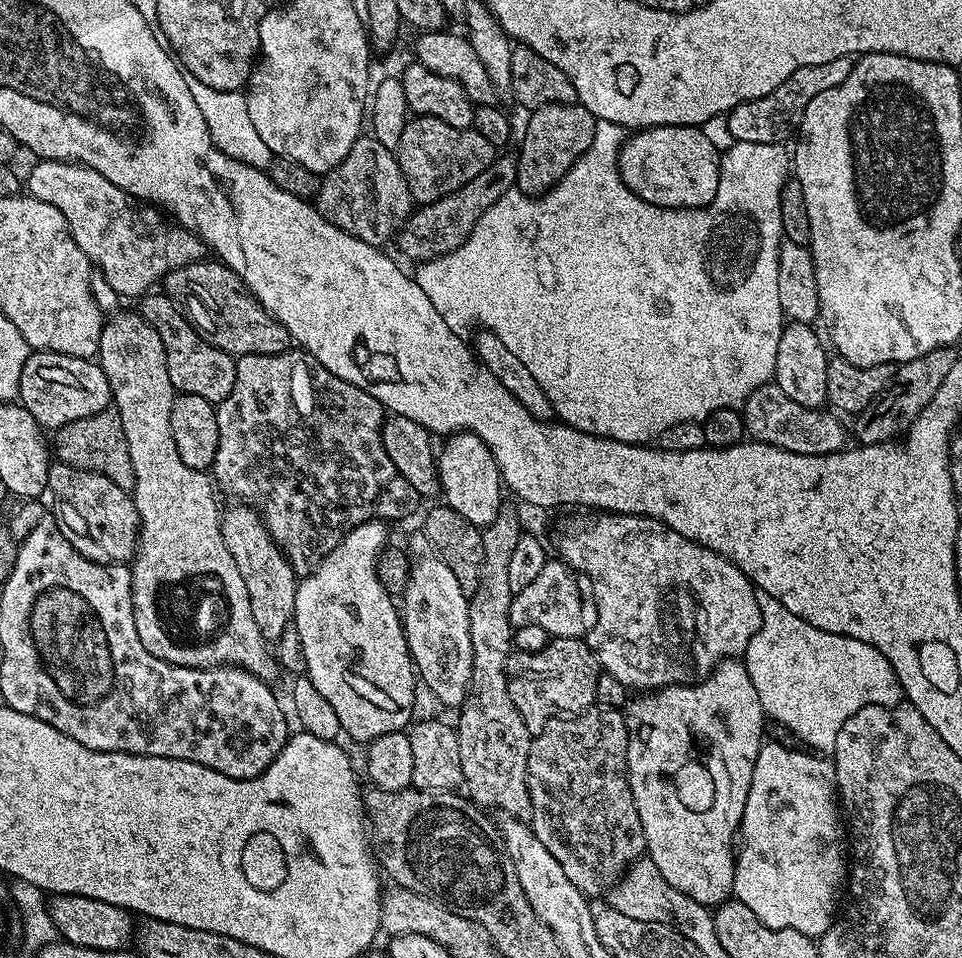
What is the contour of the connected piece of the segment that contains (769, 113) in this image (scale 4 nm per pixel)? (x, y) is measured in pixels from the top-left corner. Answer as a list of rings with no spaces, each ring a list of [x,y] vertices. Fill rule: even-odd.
[[[843,56],[834,58],[834,62],[822,62],[818,66],[802,66],[802,70],[794,70],[794,74],[790,74],[790,78],[782,82],[782,86],[770,90],[770,94],[762,94],[762,98],[754,98],[745,104],[734,106],[726,116],[731,139],[784,144],[787,136],[799,129],[806,106],[810,106],[810,98],[814,98],[814,94],[822,94],[822,90],[834,90],[834,86],[842,86],[853,63],[853,57]]]

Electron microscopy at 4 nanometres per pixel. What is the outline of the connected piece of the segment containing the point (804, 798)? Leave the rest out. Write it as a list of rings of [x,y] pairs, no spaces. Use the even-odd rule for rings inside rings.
[[[765,742],[758,750],[746,810],[740,820],[739,835],[742,840],[744,836],[744,845],[738,848],[732,890],[735,899],[750,906],[750,910],[758,914],[758,922],[768,928],[798,930],[798,934],[818,938],[826,934],[833,920],[837,919],[840,891],[843,893],[846,888],[846,877],[850,872],[849,861],[844,861],[846,828],[838,803],[835,763],[823,755],[796,748]]]

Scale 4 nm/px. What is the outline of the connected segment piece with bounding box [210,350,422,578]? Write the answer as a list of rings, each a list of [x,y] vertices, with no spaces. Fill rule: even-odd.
[[[289,350],[279,352],[273,356],[242,356],[236,360],[236,377],[234,378],[234,390],[226,394],[226,398],[216,408],[218,418],[218,454],[214,458],[210,469],[211,479],[215,487],[221,493],[233,496],[233,501],[244,506],[251,506],[260,513],[261,520],[264,521],[266,530],[272,535],[272,541],[280,547],[284,557],[290,562],[290,566],[296,571],[297,577],[308,576],[338,546],[344,541],[344,536],[350,530],[362,526],[371,520],[381,522],[393,522],[392,520],[404,520],[407,516],[412,516],[416,512],[416,507],[422,504],[422,497],[416,493],[414,486],[398,474],[398,466],[390,462],[386,454],[386,446],[382,446],[382,426],[386,419],[386,410],[366,390],[358,390],[358,386],[350,386],[342,378],[330,374],[326,366],[322,366],[311,356],[309,352],[303,350]]]

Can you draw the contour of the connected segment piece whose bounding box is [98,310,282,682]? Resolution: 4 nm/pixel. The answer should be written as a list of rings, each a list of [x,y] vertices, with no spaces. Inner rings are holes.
[[[120,310],[109,315],[100,335],[98,363],[100,369],[106,374],[106,382],[110,382],[112,404],[122,418],[126,446],[130,446],[130,462],[134,462],[134,486],[130,495],[136,504],[136,513],[140,519],[140,535],[130,567],[132,570],[132,613],[134,614],[134,626],[138,630],[138,638],[142,642],[142,646],[146,646],[146,650],[150,650],[150,654],[154,654],[154,658],[165,660],[174,666],[186,666],[187,668],[235,666],[246,669],[259,680],[272,682],[276,675],[281,675],[282,669],[276,662],[269,641],[262,638],[262,630],[258,630],[258,625],[254,623],[254,614],[250,611],[250,594],[246,594],[246,582],[242,582],[242,574],[238,574],[238,565],[235,564],[234,558],[230,558],[230,550],[226,550],[226,542],[222,538],[220,529],[222,508],[216,505],[217,489],[214,487],[209,473],[207,471],[199,472],[186,466],[186,462],[182,462],[182,458],[178,454],[178,446],[174,446],[174,430],[170,430],[170,410],[178,393],[170,382],[170,370],[166,370],[166,350],[162,346],[162,338],[158,338],[158,330],[147,324],[136,310],[132,310],[132,312]]]

